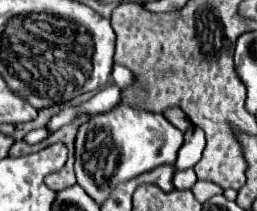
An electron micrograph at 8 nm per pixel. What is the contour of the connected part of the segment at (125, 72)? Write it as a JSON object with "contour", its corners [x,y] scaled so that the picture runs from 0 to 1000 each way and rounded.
{"contour":[[[447,299],[447,308],[440,308],[432,374],[455,374],[455,403],[463,403],[463,412],[486,412],[486,403],[518,393],[518,355],[510,355],[510,336],[502,336],[494,318],[463,308],[463,299]]]}

